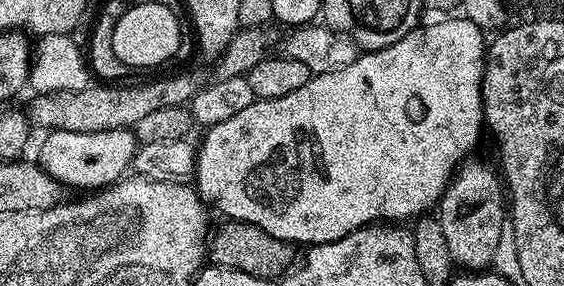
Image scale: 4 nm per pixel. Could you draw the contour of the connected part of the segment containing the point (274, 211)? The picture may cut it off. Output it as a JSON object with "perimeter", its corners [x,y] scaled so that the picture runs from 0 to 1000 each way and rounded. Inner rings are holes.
{"perimeter":[[[785,59],[780,80],[764,80],[734,94],[711,143],[690,157],[674,178],[640,185],[626,227],[598,241],[590,255],[553,262],[551,280],[520,325],[489,346],[454,346],[441,381],[427,381],[420,409],[392,423],[392,437],[365,448],[360,503],[355,497],[346,545],[344,650],[362,710],[381,724],[410,773],[447,780],[470,815],[491,829],[518,857],[557,857],[598,843],[635,794],[654,794],[674,773],[723,773],[762,741],[777,713],[785,664],[800,636],[812,580],[830,552],[828,542],[849,500],[849,469],[858,469],[856,427],[856,238],[863,217],[865,154],[856,150],[858,98],[835,66]]]}

